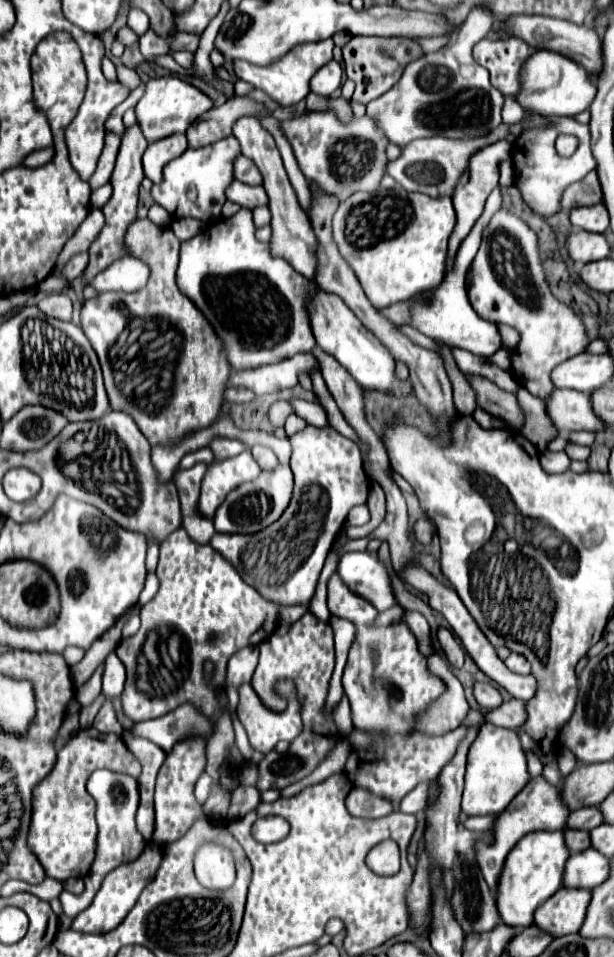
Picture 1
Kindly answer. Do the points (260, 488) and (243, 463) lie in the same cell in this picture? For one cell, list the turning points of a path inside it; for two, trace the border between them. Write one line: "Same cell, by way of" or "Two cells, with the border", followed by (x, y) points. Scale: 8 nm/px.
Two cells, with the border (212, 519), (218, 506), (224, 502), (226, 496), (238, 486), (244, 484), (244, 482), (255, 480), (260, 475), (261, 469)

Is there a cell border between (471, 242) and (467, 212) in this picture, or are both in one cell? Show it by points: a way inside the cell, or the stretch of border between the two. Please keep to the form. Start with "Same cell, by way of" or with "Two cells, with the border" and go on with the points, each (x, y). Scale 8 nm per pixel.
Two cells, with the border (447, 269), (453, 266), (460, 244), (483, 214), (488, 196), (499, 185)

